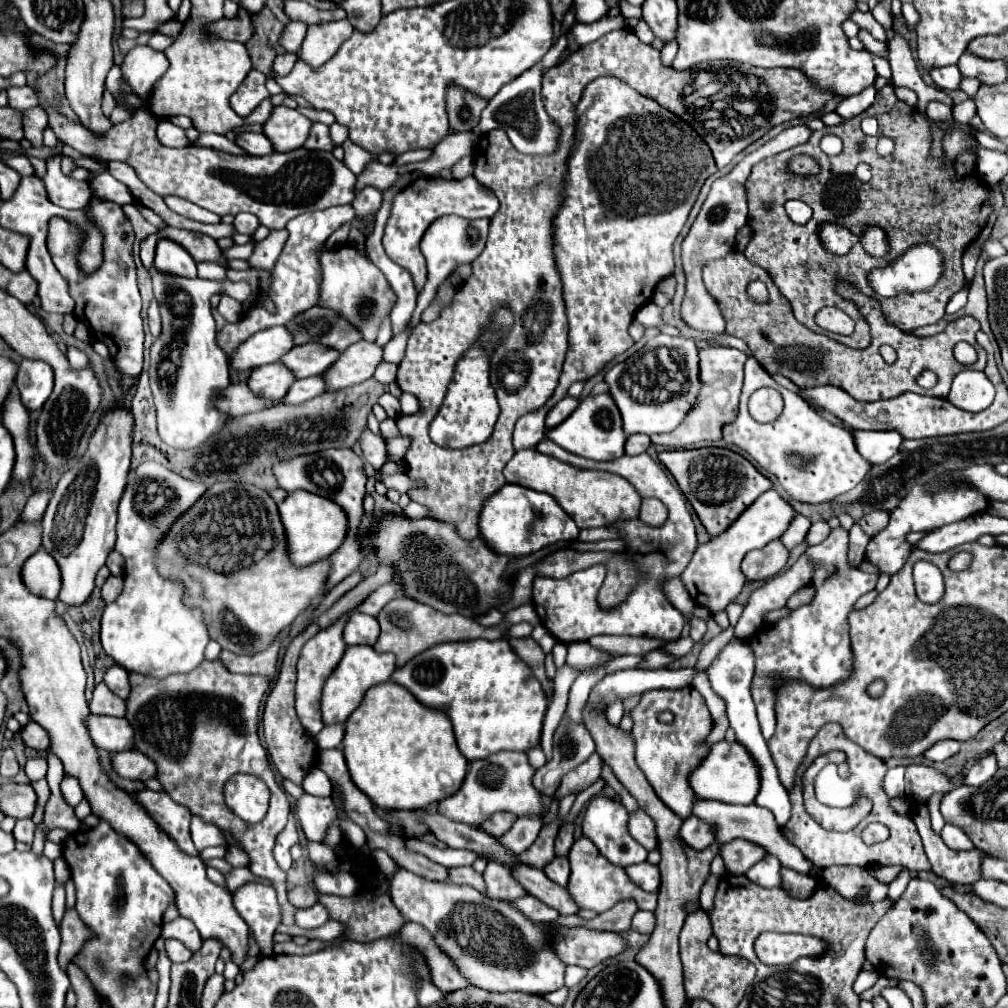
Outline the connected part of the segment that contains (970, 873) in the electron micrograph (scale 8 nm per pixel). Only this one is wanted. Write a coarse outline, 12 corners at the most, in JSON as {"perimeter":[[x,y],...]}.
{"perimeter":[[927,803],[913,819],[933,873],[949,883],[981,879],[981,849],[949,849],[931,829]]}

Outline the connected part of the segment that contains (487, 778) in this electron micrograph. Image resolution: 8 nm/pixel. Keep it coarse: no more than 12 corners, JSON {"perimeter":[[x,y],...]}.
{"perimeter":[[527,755],[469,763],[461,789],[439,803],[473,827],[495,811],[541,815]]}

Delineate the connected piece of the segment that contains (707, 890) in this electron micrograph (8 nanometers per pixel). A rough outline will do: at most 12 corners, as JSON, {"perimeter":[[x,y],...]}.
{"perimeter":[[710,873],[700,894],[703,910],[713,907],[719,878]]}

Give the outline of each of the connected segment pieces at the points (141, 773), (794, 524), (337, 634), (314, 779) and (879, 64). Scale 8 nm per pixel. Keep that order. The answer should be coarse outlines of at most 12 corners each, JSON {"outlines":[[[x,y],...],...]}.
{"outlines":[[[139,751],[111,753],[119,777],[145,781],[155,767]],[[795,515],[781,535],[787,549],[803,543],[811,521]],[[345,621],[311,637],[297,665],[295,709],[305,731],[321,729],[319,699],[339,663]],[[317,767],[303,780],[306,793],[330,797],[329,778]],[[873,57],[875,71],[879,77],[891,79],[891,67],[887,59]]]}

